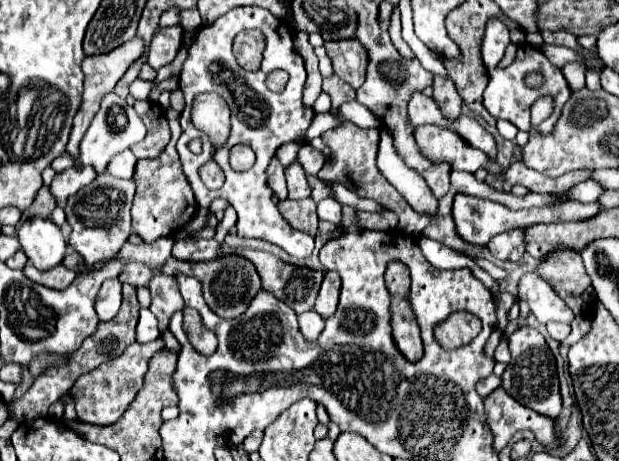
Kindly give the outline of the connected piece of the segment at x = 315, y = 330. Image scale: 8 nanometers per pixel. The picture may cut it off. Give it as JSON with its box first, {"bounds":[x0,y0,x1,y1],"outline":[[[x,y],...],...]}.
{"bounds":[298,310,324,342],"outline":[[[314,310],[300,314],[298,322],[300,322],[300,332],[308,342],[314,342],[324,330],[324,320]]]}

